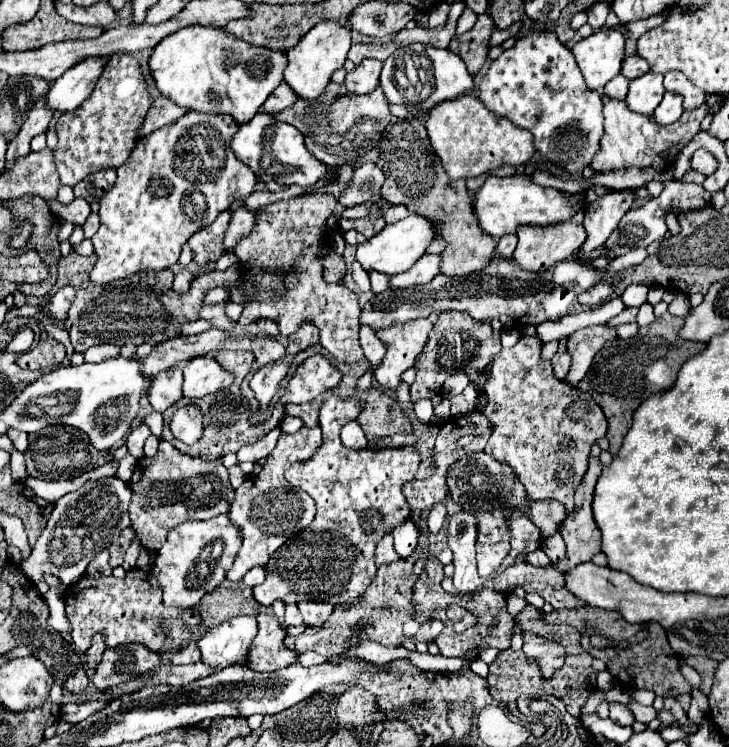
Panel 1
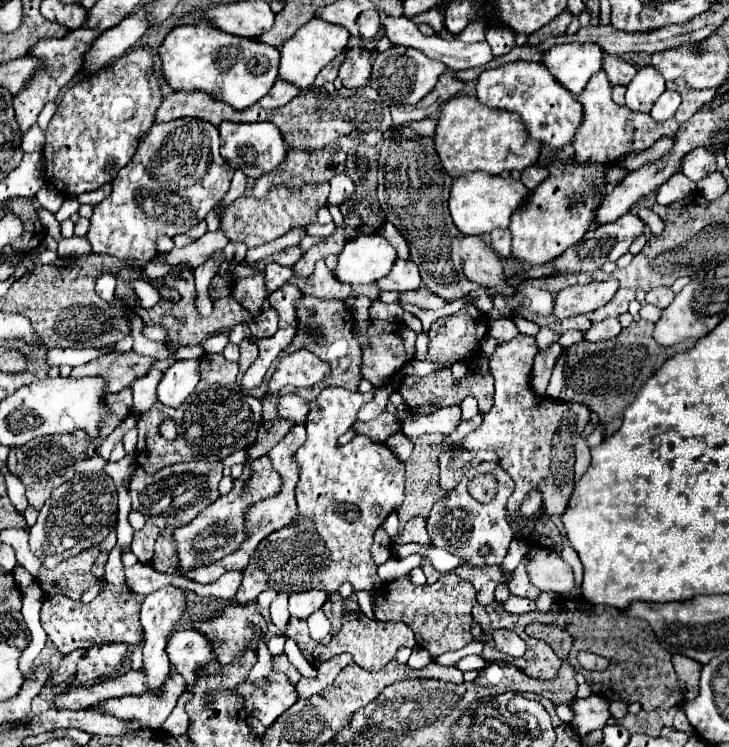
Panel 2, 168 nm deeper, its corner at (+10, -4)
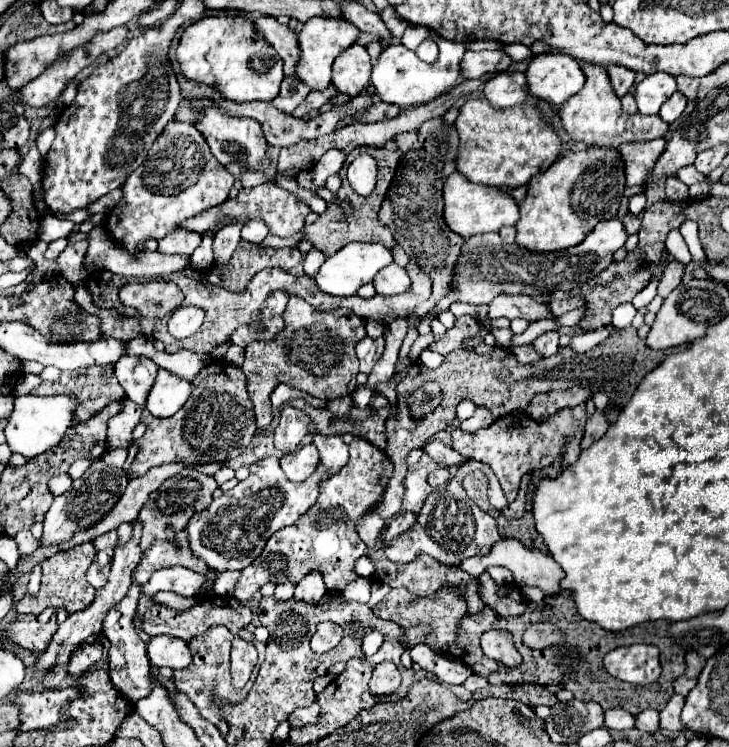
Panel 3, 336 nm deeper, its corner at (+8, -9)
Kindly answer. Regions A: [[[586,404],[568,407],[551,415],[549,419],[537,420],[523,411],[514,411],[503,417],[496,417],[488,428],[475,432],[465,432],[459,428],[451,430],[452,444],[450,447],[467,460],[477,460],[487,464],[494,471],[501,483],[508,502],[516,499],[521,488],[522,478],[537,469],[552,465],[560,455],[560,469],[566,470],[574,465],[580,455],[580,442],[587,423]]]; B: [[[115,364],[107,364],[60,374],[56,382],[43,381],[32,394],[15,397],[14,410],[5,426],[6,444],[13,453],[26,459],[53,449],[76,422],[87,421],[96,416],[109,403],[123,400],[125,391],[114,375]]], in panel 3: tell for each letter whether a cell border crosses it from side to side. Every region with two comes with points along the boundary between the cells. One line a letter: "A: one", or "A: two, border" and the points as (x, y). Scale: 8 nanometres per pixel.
A: one
B: two, border (32, 394), (74, 395), (79, 400), (73, 413), (76, 421)

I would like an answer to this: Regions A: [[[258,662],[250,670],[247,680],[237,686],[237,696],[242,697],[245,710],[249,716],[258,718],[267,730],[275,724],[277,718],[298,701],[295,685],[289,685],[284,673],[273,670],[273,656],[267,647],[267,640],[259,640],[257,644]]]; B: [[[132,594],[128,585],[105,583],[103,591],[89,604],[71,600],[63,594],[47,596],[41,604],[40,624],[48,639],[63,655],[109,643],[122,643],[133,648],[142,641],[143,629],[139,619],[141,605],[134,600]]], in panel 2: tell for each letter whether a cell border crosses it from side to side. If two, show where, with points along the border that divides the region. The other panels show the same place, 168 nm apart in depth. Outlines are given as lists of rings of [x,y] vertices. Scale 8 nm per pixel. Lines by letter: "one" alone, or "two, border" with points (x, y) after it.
A: one
B: one

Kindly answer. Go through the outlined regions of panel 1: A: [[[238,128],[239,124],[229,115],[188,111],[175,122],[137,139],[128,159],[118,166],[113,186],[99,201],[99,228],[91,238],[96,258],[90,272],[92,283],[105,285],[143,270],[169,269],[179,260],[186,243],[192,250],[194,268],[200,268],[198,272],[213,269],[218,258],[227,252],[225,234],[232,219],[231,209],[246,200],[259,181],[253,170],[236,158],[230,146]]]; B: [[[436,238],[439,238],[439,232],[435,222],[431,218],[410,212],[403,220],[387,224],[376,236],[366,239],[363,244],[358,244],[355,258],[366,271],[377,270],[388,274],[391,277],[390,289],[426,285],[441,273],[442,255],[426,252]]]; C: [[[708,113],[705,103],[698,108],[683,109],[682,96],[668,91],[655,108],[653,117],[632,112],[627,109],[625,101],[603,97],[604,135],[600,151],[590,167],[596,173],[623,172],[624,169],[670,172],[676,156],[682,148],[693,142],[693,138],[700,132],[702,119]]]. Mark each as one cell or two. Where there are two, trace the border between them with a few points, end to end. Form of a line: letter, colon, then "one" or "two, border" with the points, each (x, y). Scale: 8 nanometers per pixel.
A: two, border (230, 209), (222, 211), (204, 228), (198, 229), (187, 240), (188, 242)
B: two, border (427, 253), (424, 253), (409, 268), (390, 276)
C: two, border (683, 109), (682, 113), (668, 125), (660, 125), (653, 116)

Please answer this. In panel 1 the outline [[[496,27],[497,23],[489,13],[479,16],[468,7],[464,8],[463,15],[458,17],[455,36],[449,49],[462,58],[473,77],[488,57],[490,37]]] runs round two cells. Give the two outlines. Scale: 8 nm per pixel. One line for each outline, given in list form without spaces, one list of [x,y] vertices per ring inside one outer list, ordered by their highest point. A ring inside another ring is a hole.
[[[468,7],[464,8],[463,15],[458,17],[456,23],[455,35],[460,36],[461,34],[469,32],[474,27],[475,22],[477,22],[476,13]]]
[[[489,13],[477,15],[477,22],[469,32],[455,35],[450,42],[449,49],[462,58],[466,69],[474,77],[482,68],[488,57],[490,37],[496,29],[497,23]]]

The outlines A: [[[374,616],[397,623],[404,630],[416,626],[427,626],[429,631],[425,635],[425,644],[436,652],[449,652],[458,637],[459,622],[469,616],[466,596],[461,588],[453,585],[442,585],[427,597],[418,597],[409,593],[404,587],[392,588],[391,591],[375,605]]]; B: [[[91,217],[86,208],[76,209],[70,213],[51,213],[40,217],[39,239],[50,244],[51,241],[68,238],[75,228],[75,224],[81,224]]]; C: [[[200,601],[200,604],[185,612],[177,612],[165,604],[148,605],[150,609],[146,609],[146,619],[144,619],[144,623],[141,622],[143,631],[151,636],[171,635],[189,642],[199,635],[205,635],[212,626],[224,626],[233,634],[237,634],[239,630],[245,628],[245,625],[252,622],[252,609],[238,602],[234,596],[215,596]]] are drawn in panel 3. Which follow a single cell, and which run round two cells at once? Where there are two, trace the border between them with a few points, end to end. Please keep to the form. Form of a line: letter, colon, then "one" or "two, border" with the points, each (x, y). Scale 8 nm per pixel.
A: one
B: two, border (52, 214), (58, 218), (69, 219), (75, 223)
C: one

